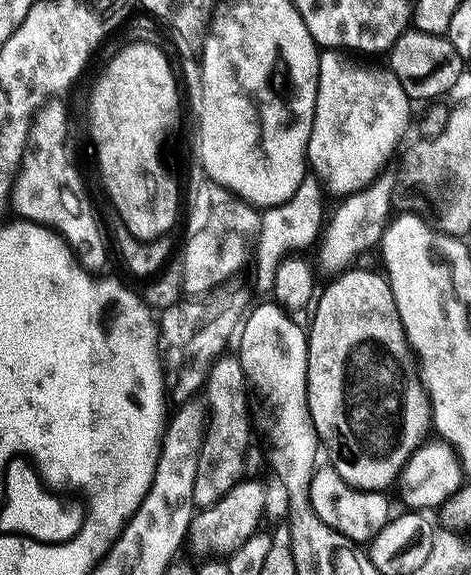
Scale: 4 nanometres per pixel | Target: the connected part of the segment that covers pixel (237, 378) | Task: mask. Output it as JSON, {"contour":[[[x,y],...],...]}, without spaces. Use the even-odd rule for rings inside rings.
{"contour":[[[221,355],[212,364],[202,388],[206,402],[206,424],[202,449],[198,455],[198,475],[194,479],[193,506],[209,509],[245,476],[244,460],[248,457],[248,440],[252,425],[248,422],[250,386],[236,355]],[[208,400],[208,401],[207,401]]]}

